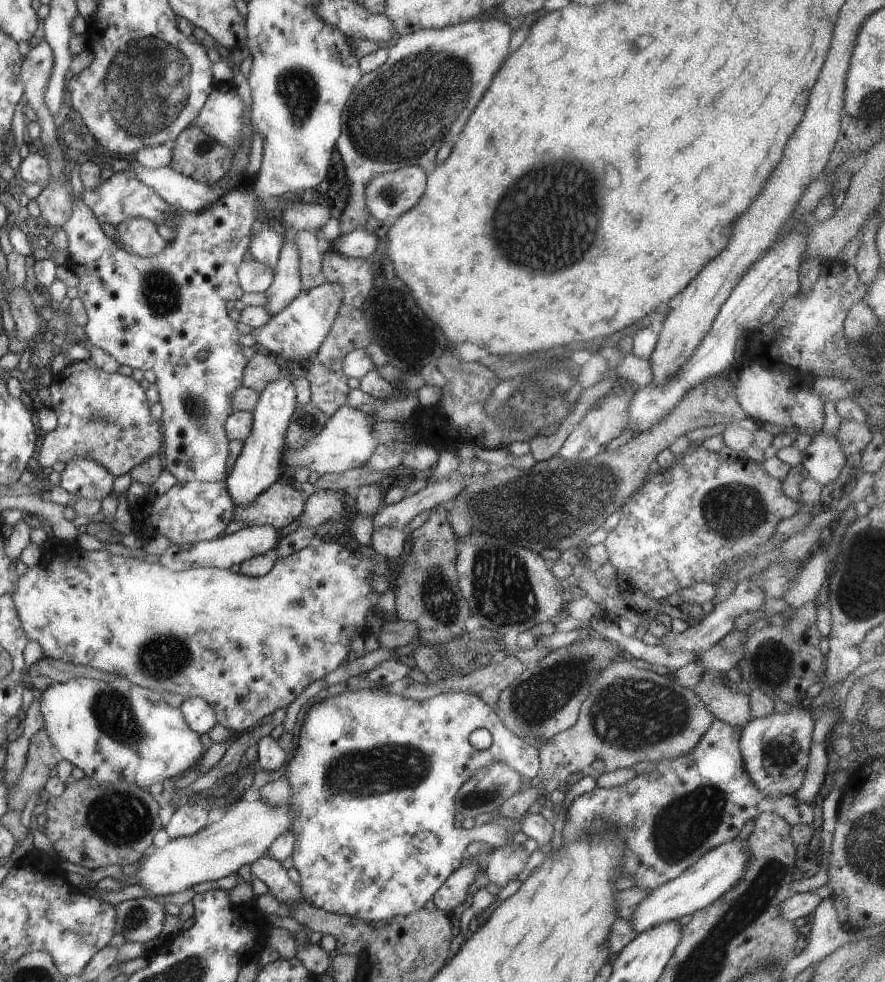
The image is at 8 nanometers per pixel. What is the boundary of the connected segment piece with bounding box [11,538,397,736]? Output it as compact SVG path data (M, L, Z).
M314 538L311 543L297 552L276 559L273 566L264 575L258 577L250 577L240 572L233 573L229 569L217 567L191 567L184 571L170 571L159 563L146 563L142 558L112 555L104 549L86 551L79 547L77 540L73 539L51 542L49 549L45 550L41 547L41 552L38 565L22 567L22 573L19 574L16 588L11 596L15 601L21 628L30 641L35 640L39 644L43 657L111 673L160 695L162 692L173 692L183 699L202 698L214 710L216 722L228 728L236 736L242 734L243 730L251 728L257 720L271 714L275 709L285 709L308 684L324 678L328 672L343 663L347 652L351 650L348 642L351 634L355 630L365 628L365 614L371 609L377 610L376 602L379 596L390 588L393 591L395 578L391 576L391 572L395 570L397 564L397 561L379 557L377 554L374 557L365 557L359 550L352 551L337 542L322 542Z

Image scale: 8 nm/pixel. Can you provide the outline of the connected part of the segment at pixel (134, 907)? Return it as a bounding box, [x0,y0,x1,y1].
[114,897,167,943]

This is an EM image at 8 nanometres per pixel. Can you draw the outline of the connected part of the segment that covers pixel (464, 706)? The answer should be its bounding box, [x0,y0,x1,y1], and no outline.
[284,689,539,923]

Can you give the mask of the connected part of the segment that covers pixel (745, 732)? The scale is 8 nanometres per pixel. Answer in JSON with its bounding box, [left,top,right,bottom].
[739,702,814,798]

